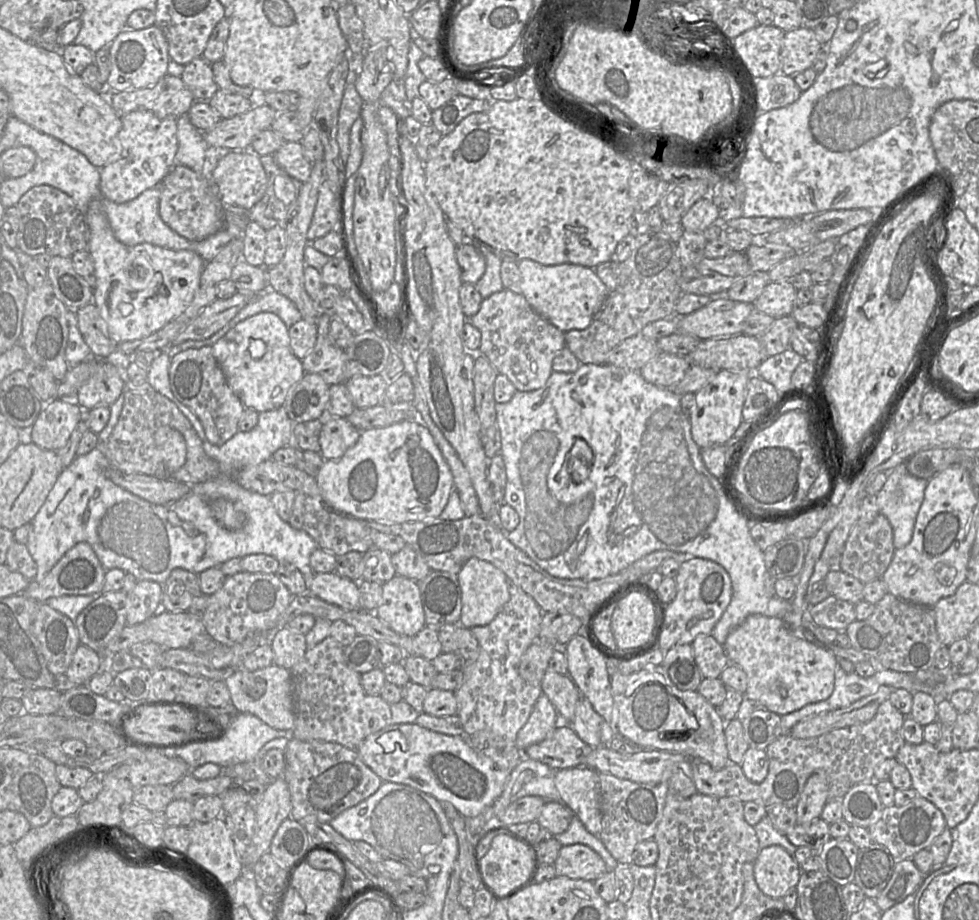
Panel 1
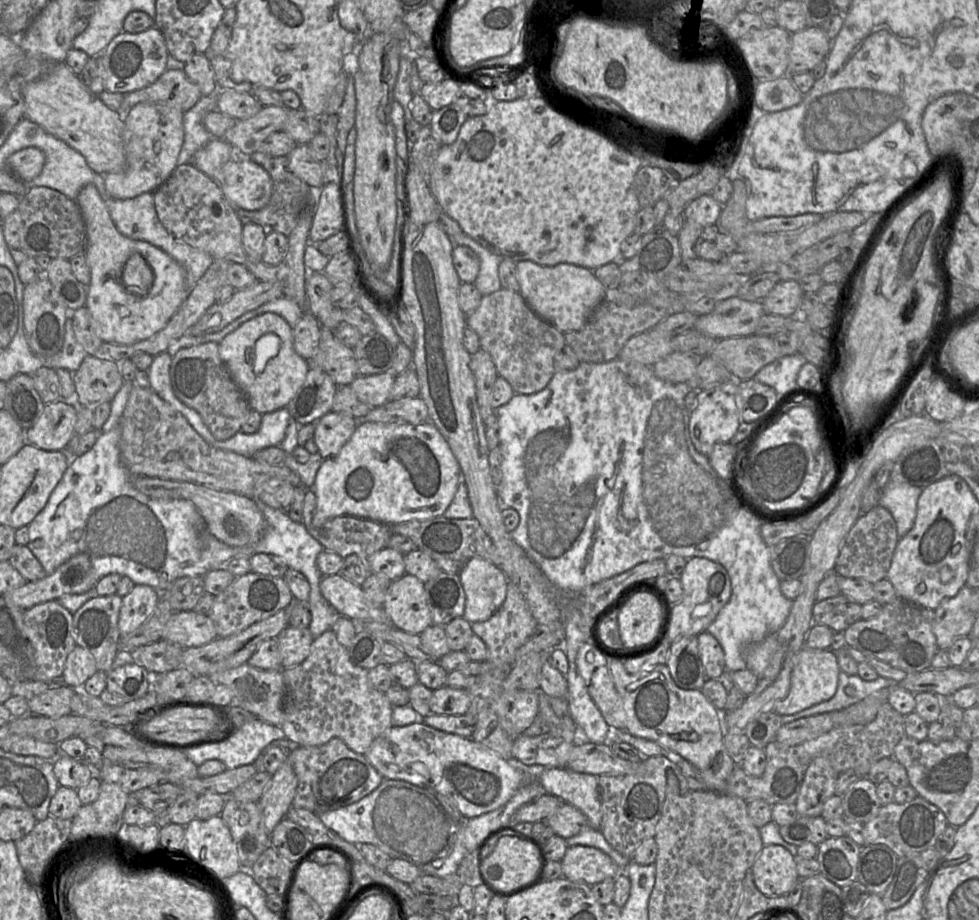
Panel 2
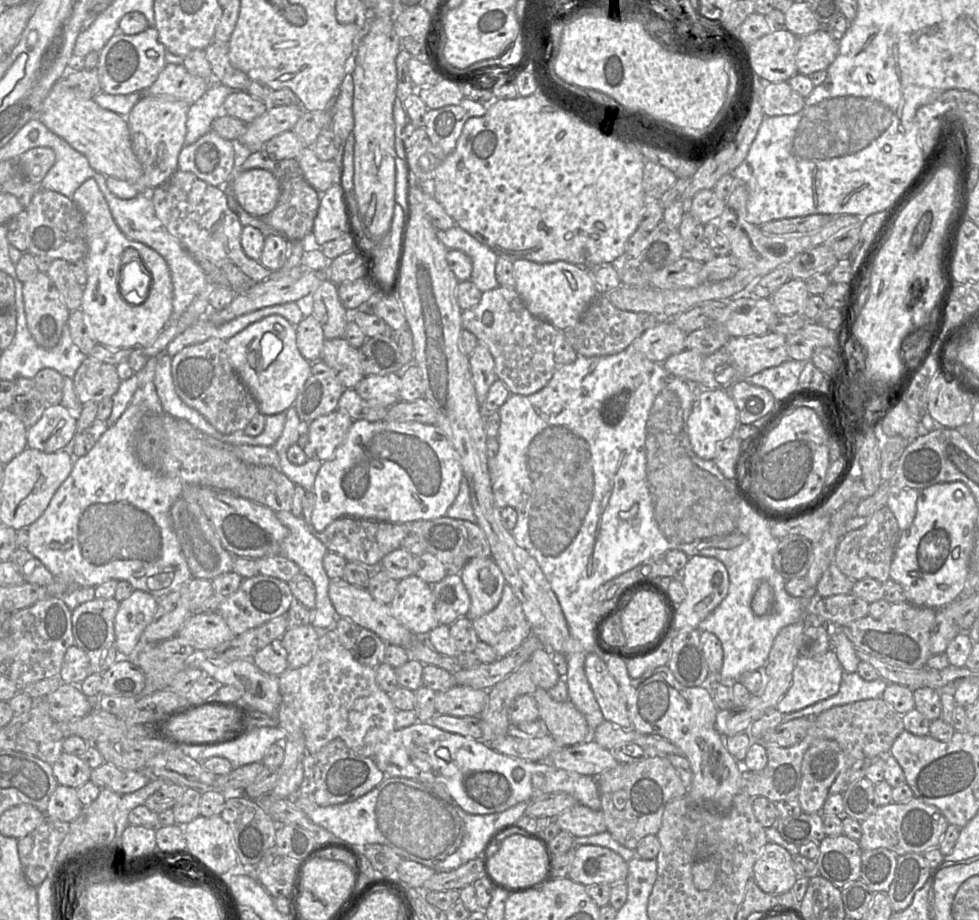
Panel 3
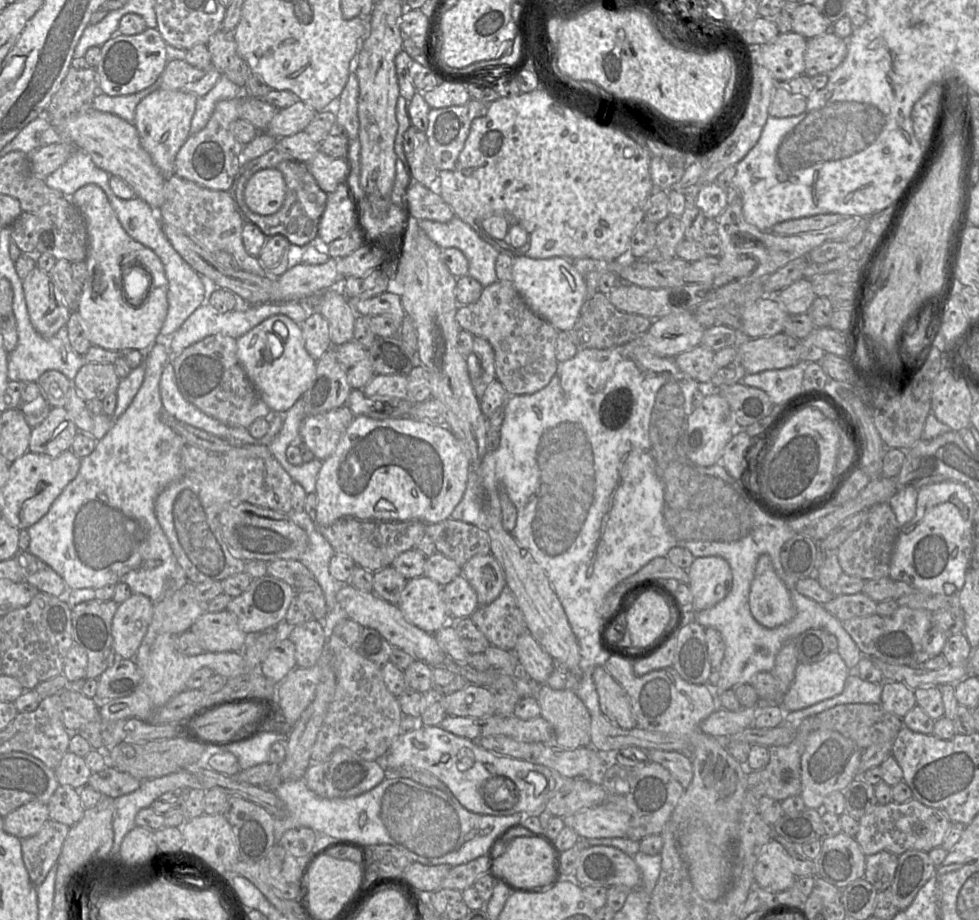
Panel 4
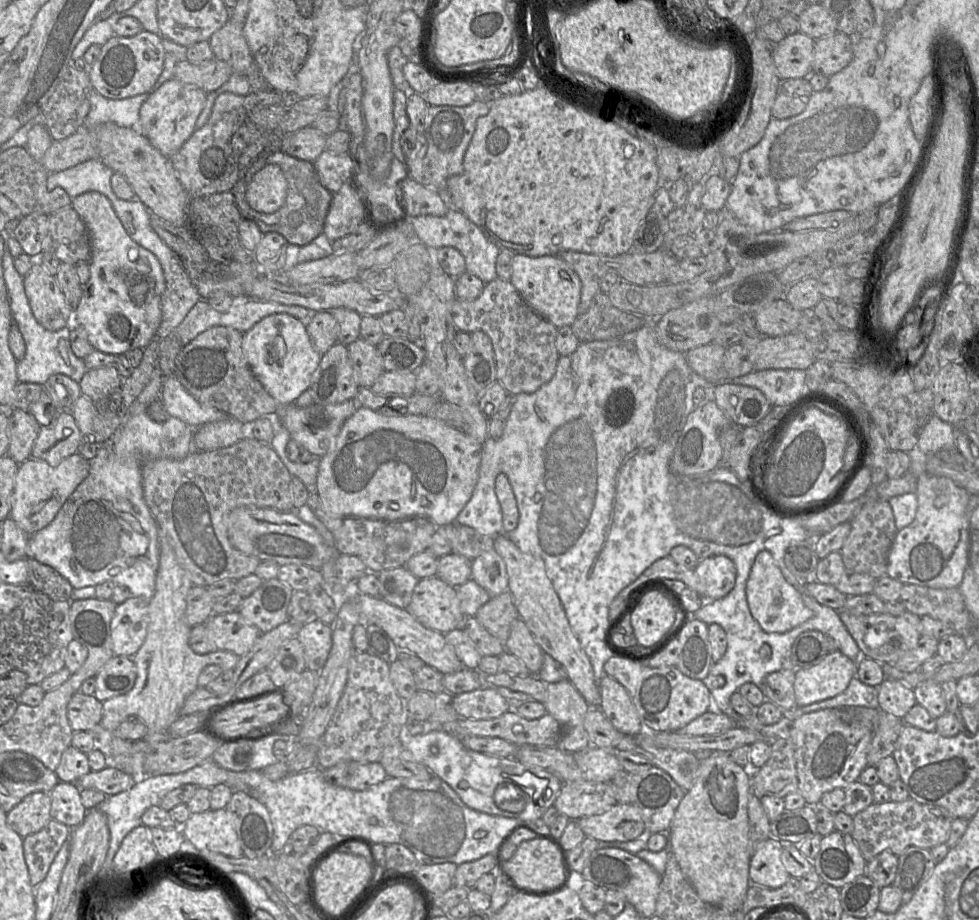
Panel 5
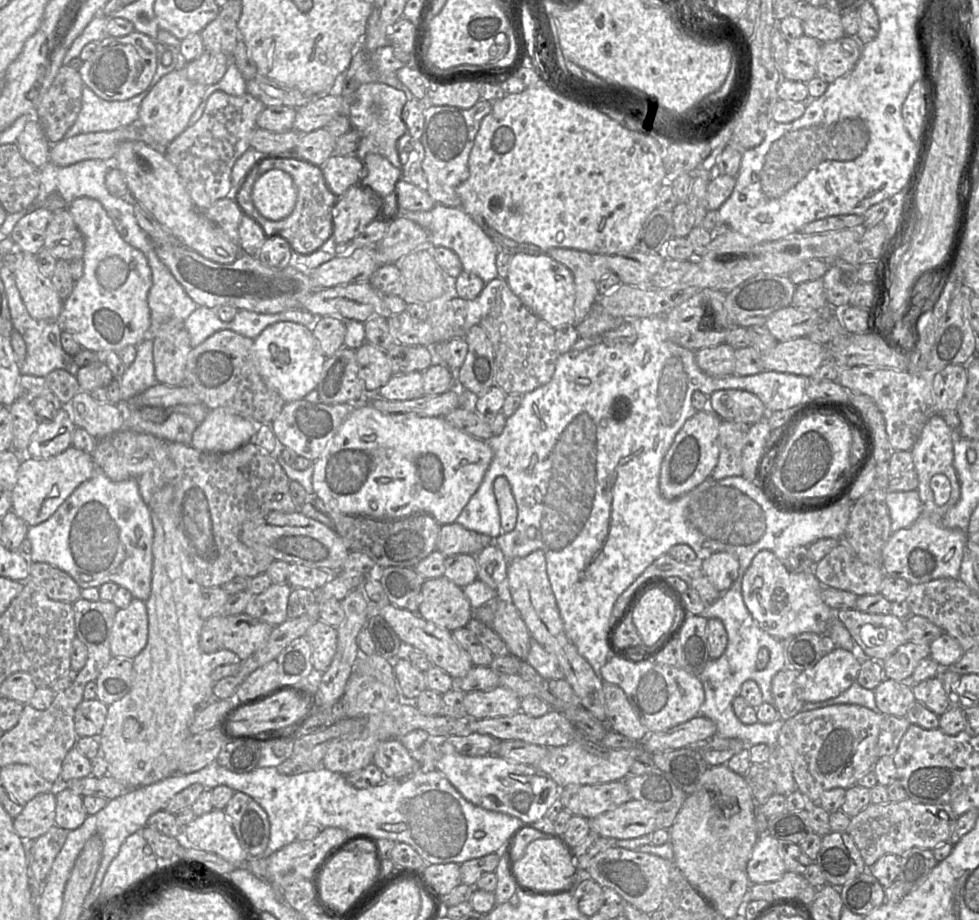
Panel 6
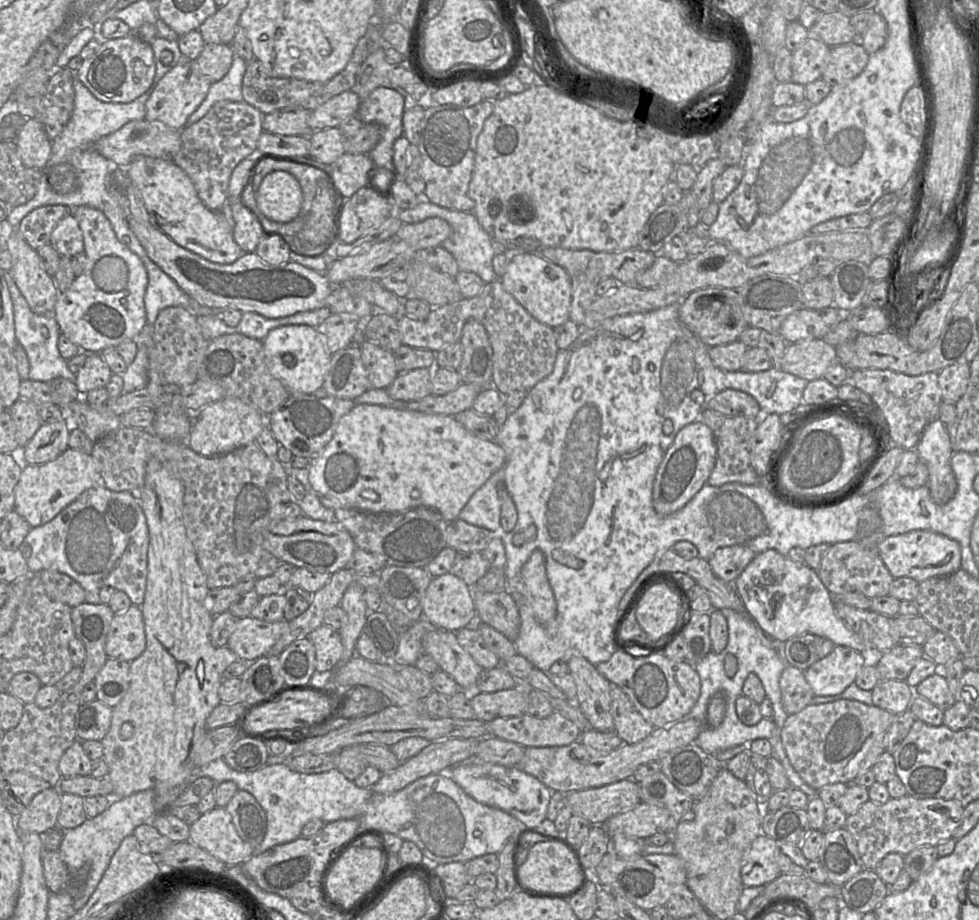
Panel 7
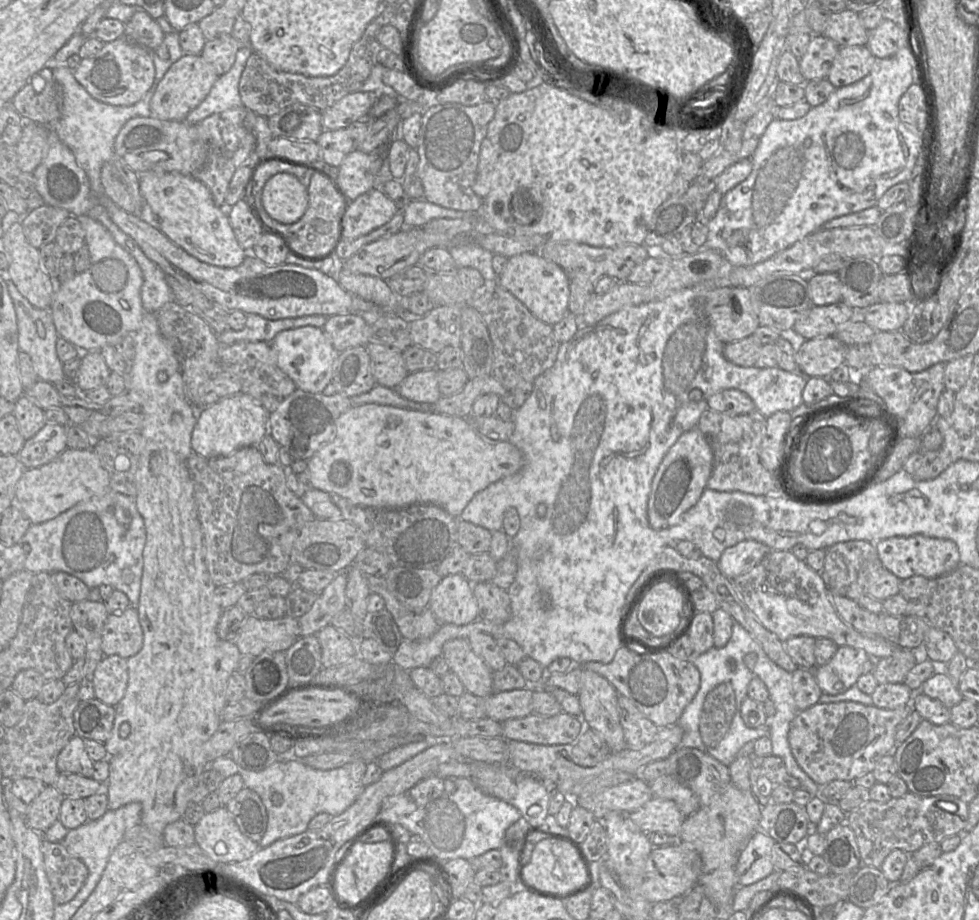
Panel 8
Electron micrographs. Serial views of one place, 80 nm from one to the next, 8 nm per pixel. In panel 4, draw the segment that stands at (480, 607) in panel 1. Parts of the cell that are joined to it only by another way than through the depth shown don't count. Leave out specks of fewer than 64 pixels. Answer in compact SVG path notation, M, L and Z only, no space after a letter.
M492 554L473 556L462 574L474 589L479 606L493 602L506 586L504 572Z

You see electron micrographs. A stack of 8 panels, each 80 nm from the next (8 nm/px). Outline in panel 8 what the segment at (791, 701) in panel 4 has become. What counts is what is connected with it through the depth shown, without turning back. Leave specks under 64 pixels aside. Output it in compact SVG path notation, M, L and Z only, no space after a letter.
M839 646L830 661L816 667L816 682L823 694L837 695L856 684L858 678L872 673L875 660L863 649Z

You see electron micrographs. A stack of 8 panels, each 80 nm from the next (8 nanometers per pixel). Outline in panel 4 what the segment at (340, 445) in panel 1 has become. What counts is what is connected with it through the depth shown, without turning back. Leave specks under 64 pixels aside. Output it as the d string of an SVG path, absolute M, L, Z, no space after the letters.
M347 405L308 415L300 426L300 440L313 452L316 459L324 461L335 451L354 417Z

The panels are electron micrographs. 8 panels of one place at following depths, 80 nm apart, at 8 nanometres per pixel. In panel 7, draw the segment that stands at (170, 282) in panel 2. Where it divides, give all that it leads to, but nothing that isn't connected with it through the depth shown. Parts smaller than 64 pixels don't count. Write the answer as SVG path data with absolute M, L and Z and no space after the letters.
M79 206L73 210L73 215L83 233L87 264L84 272L74 279L65 292L58 292L53 317L59 326L60 334L78 346L79 352L82 348L100 353L106 347L115 348L120 342L135 338L146 325L144 295L148 276L141 259L117 239L103 212L89 206Z

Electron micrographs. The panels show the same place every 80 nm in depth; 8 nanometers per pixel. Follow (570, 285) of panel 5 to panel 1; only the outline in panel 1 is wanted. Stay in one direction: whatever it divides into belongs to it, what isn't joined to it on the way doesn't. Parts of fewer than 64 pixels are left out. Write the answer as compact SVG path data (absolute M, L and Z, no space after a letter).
M531 259L519 261L518 268L522 295L528 304L563 333L586 329L609 295L595 268L578 264L543 265Z

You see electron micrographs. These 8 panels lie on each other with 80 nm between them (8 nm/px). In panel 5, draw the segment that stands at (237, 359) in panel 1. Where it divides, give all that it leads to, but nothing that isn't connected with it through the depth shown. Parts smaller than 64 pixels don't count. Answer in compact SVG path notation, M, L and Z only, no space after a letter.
M274 314L243 335L243 353L255 377L280 408L294 404L309 389L322 357L311 342L306 322L288 314Z

